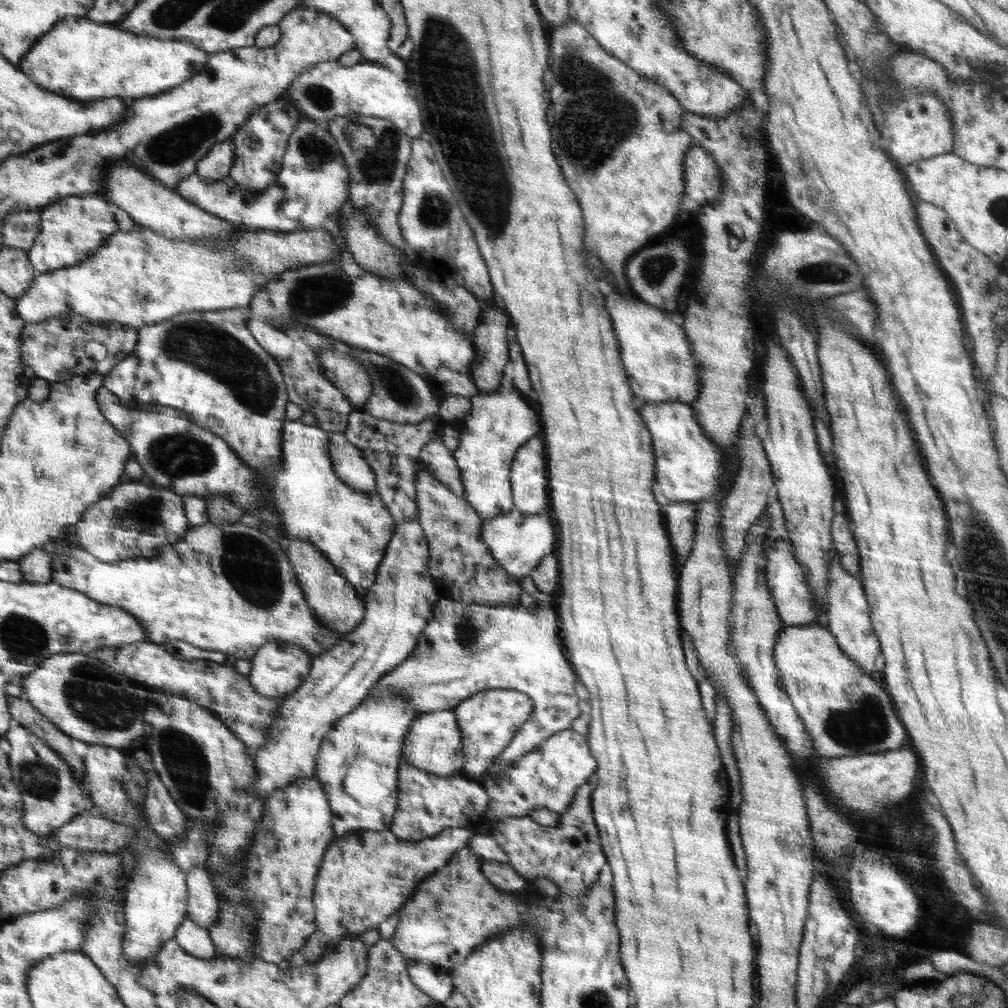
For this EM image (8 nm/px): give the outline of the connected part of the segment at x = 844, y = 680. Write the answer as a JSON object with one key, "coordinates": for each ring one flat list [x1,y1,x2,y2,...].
{"coordinates":[[784,626,776,639,772,658,783,689,810,734,815,757,876,754,901,748,910,740,885,685,872,680,859,664,846,656,826,626]]}

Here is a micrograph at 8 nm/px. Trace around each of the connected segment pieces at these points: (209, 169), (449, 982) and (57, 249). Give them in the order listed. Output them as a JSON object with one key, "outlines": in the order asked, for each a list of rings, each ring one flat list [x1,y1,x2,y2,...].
{"outlines":[[[233,140,216,143,208,155,197,162,195,173,206,182,216,182,229,176,234,157]],[[427,960,409,961,407,971,412,983,419,987,433,1002,443,1003,454,990,453,980,447,970]],[[100,195,64,197,43,211,44,230,39,230,36,246,27,250,35,267,35,276,87,261,102,245,106,245,108,238,119,232,112,204]]]}

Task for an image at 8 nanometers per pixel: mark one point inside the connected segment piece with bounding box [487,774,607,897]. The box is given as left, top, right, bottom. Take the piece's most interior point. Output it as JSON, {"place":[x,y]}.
{"place":[571,856]}

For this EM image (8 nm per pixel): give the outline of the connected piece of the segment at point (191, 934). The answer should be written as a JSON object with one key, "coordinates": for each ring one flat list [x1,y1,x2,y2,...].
{"coordinates":[[188,914,184,915,173,938,188,954,203,959,216,956,215,944,212,942,209,929,198,926]]}

